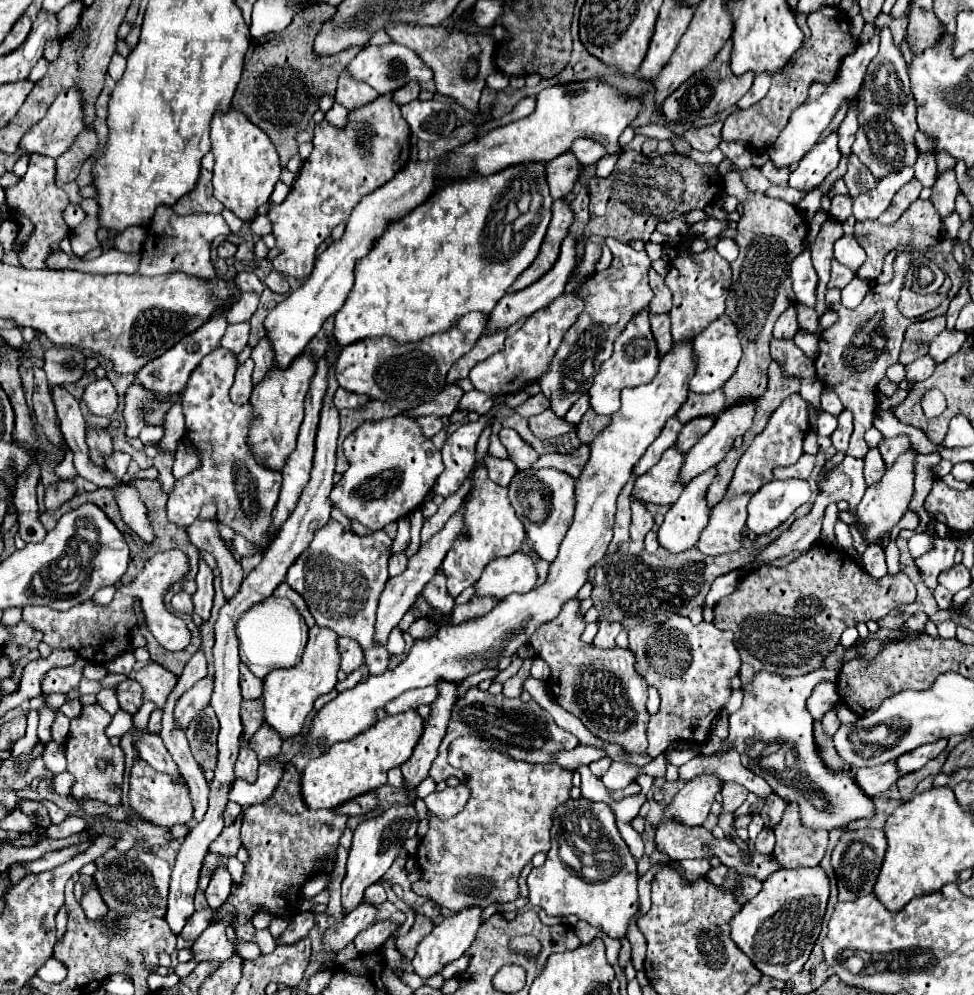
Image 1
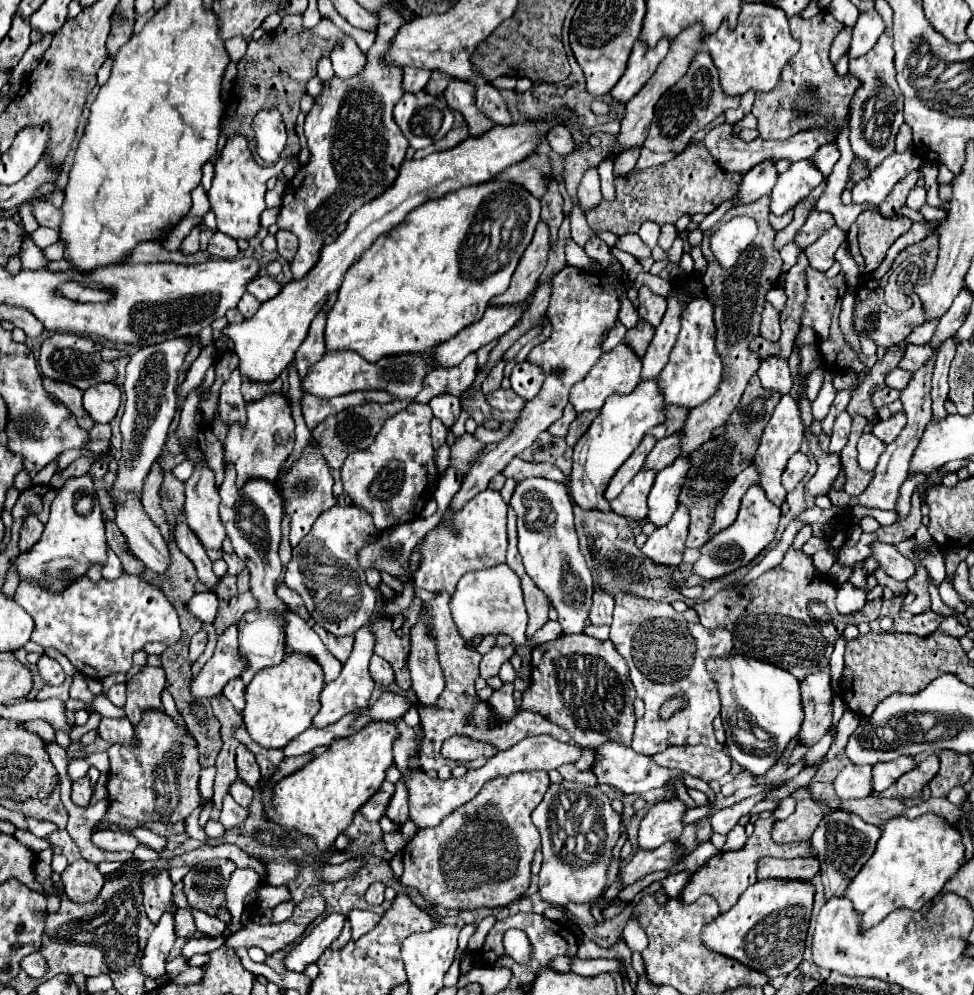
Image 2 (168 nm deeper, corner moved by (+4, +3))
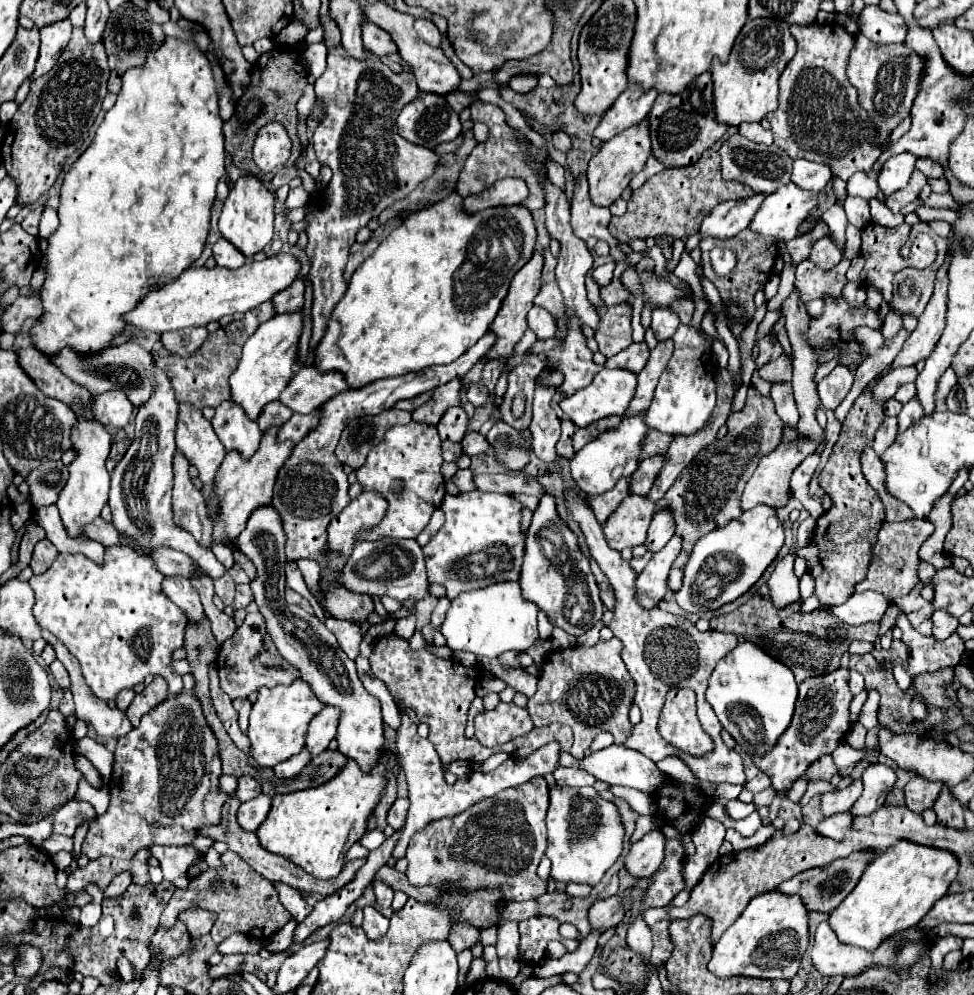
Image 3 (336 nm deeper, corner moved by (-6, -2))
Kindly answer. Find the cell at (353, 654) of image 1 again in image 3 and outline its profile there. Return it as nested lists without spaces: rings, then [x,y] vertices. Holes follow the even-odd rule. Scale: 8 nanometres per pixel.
[[[328,617],[324,623],[326,623],[326,627],[336,635],[340,649],[342,649],[350,659],[356,659],[358,647],[360,647],[360,643],[362,643],[360,627],[358,627],[356,623],[350,623],[350,621],[338,621],[338,619],[334,619],[334,617]]]

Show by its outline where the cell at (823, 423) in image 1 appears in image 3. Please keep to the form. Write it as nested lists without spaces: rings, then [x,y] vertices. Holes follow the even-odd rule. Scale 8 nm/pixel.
[[[838,365],[832,369],[830,375],[826,375],[820,383],[818,383],[818,395],[820,395],[820,401],[826,409],[836,409],[842,399],[848,395],[852,387],[852,373],[850,369]]]

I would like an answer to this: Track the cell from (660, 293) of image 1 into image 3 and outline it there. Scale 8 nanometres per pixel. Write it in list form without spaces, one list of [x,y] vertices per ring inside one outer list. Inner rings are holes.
[[[654,309],[652,311],[652,331],[658,341],[670,339],[680,325],[680,319],[670,309]]]

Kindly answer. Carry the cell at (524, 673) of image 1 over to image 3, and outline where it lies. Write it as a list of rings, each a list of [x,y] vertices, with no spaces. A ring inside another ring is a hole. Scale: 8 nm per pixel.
[[[498,703],[492,711],[482,711],[476,719],[476,737],[486,747],[498,747],[514,737],[526,735],[534,729],[526,709],[516,707],[514,703]]]

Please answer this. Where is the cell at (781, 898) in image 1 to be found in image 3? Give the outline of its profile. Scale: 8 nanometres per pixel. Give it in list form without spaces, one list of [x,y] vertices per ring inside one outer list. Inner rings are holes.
[[[768,891],[754,897],[736,923],[720,937],[712,947],[712,959],[708,969],[716,977],[756,977],[756,979],[792,979],[800,967],[802,955],[808,951],[808,911],[798,895],[784,895],[780,891]]]

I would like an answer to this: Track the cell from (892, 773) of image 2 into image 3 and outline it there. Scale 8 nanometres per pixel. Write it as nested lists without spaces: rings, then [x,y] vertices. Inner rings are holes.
[[[880,763],[866,767],[866,771],[862,773],[862,795],[850,807],[850,813],[854,813],[854,817],[872,815],[876,809],[884,805],[894,783],[896,783],[896,773],[892,767]]]

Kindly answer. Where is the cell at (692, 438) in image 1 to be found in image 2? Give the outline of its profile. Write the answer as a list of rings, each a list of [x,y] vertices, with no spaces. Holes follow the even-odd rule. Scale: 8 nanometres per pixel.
[[[676,432],[672,436],[666,436],[664,440],[658,440],[656,446],[652,448],[652,452],[648,454],[646,462],[644,462],[644,468],[650,468],[650,470],[662,470],[666,468],[668,464],[672,464],[678,454],[680,454],[680,440],[682,440],[682,432]]]

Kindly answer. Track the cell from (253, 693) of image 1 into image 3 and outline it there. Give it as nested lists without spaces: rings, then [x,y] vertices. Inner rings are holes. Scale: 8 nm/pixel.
[[[236,699],[236,701],[232,701],[232,705],[238,711],[238,725],[246,733],[246,729],[248,729],[248,715],[250,715],[252,703],[248,699]]]

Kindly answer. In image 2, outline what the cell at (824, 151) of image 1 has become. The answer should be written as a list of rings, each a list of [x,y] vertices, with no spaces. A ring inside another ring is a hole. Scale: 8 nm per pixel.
[[[812,158],[794,162],[788,172],[778,174],[778,182],[770,192],[770,212],[776,216],[784,214],[788,208],[794,208],[812,188],[824,180],[822,172],[812,164]]]

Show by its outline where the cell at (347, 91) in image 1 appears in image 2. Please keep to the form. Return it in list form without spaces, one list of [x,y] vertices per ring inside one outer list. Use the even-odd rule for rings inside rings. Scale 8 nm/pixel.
[[[352,38],[340,40],[334,48],[334,52],[330,54],[330,60],[334,66],[334,74],[340,80],[348,80],[348,78],[360,74],[366,64],[366,56],[360,52],[358,44]]]

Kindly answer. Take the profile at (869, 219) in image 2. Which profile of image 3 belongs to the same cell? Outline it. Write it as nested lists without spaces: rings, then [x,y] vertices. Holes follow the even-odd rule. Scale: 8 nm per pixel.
[[[902,223],[894,229],[880,225],[868,225],[862,229],[862,257],[866,259],[864,269],[860,271],[860,283],[864,287],[876,287],[884,301],[892,301],[892,279],[898,271],[906,267],[900,257],[900,247],[908,237],[910,225]]]

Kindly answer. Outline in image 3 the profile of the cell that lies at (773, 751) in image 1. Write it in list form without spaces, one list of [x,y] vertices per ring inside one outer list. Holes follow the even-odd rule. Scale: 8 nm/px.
[[[746,641],[738,643],[718,661],[706,689],[706,701],[722,727],[736,739],[736,743],[748,749],[748,755],[762,755],[776,745],[778,737],[790,725],[796,697],[798,683],[794,681],[794,673],[786,665],[774,661],[766,651],[758,649],[758,645]],[[750,749],[754,749],[754,753]]]

